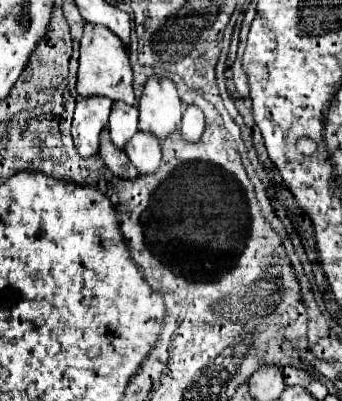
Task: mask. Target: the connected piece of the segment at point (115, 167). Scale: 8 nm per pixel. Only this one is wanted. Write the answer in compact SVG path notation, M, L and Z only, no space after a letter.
M105 127L101 131L101 147L99 147L99 155L105 159L107 167L119 175L119 177L129 177L129 179L135 179L139 173L137 169L133 167L133 163L129 163L129 157L125 155L123 149L117 149L109 137L109 129Z

